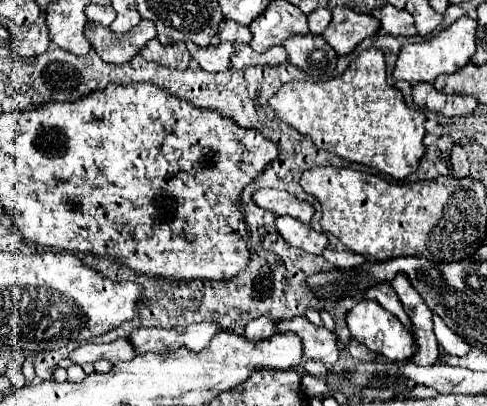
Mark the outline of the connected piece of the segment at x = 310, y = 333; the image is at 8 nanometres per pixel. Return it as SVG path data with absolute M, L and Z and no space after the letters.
M293 317L289 321L279 321L277 331L295 331L303 339L305 357L321 361L325 365L333 365L339 359L339 337L335 331L325 327L315 327L305 317Z

